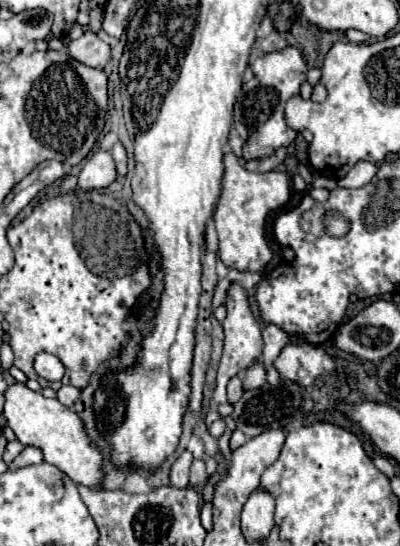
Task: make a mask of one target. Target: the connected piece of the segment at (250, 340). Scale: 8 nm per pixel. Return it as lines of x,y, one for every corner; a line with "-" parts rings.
231,284
227,290
227,318
223,320
223,332
225,332
225,348
223,348
223,356
221,356
221,364
217,370
217,388
213,392
213,400
211,404
223,404
225,402
225,386
229,382
229,378
237,376
239,372
247,370
253,362
261,360
263,356
263,340
261,340
261,328
259,322
255,320
251,308
249,308
249,300
247,294
243,292
243,288
239,284

